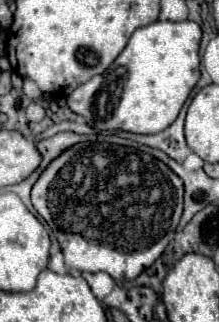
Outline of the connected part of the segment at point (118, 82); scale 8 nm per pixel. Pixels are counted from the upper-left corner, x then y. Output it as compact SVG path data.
M155 21L139 27L105 73L95 75L67 97L67 107L83 115L95 131L163 131L177 119L191 89L199 81L199 43L201 29L195 21Z

